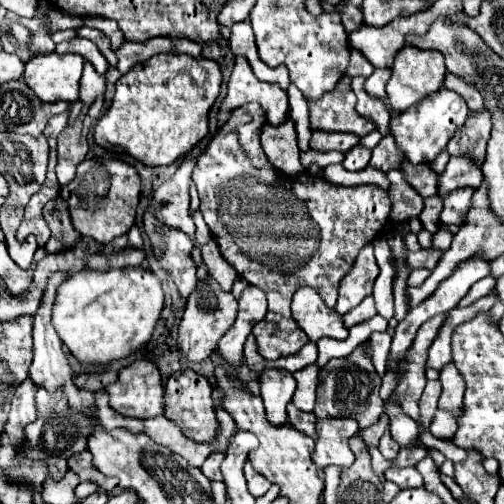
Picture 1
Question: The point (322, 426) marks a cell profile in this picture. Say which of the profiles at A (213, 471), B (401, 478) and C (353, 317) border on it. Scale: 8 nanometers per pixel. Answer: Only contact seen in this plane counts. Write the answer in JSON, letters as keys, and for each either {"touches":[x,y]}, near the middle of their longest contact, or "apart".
{"A":"apart","B":"apart","C":"apart"}

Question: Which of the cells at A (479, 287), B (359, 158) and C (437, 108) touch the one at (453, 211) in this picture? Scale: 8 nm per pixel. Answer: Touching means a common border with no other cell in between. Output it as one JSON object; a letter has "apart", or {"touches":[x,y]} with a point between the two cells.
{"A":"apart","B":"apart","C":"apart"}

